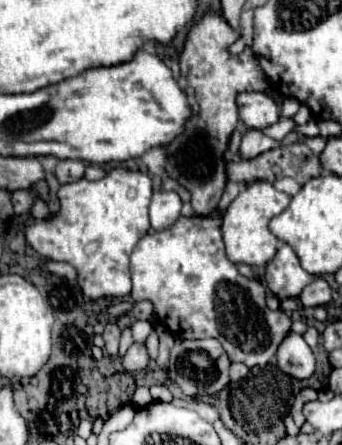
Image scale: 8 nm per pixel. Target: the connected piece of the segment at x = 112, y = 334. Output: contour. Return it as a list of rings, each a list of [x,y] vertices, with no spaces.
[[[107,323],[105,325],[105,333],[103,333],[103,339],[105,339],[105,351],[109,355],[117,355],[117,349],[119,349],[119,327],[117,323]]]

